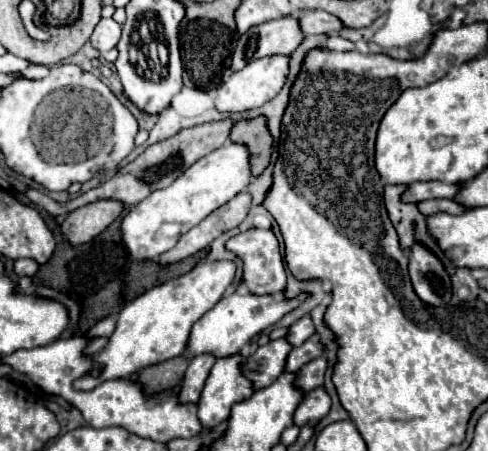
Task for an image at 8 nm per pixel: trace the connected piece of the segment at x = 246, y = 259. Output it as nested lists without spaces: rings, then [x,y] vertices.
[[[249,229],[245,233],[239,233],[231,237],[225,243],[225,249],[235,253],[243,261],[243,275],[241,283],[249,289],[253,295],[275,295],[285,289],[285,263],[279,253],[277,237],[271,229]]]

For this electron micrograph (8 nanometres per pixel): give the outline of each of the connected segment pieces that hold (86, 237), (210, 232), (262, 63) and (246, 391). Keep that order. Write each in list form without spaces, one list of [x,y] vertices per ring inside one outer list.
[[[95,201],[85,207],[75,209],[61,223],[61,233],[71,245],[89,243],[101,231],[105,231],[123,211],[123,205],[117,201]]]
[[[247,191],[237,193],[229,203],[215,209],[209,217],[205,217],[191,231],[187,231],[177,241],[177,245],[173,249],[169,249],[167,253],[163,253],[159,257],[157,263],[159,265],[171,265],[171,263],[177,263],[185,257],[195,255],[197,251],[203,251],[217,235],[237,227],[247,217],[249,205],[251,205],[251,195]]]
[[[273,55],[273,57],[265,57],[265,59],[247,63],[241,71],[225,77],[225,81],[221,83],[221,87],[217,91],[215,109],[223,111],[223,113],[243,113],[243,111],[261,107],[263,103],[267,103],[281,91],[285,79],[287,79],[287,71],[289,71],[289,57],[285,57],[285,55]]]
[[[233,355],[229,359],[217,359],[213,365],[197,403],[197,417],[203,429],[213,429],[223,423],[235,403],[253,395],[251,383],[241,375],[239,369],[243,361],[243,355]]]

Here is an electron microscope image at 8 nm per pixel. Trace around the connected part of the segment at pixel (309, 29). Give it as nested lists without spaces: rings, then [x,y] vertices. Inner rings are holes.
[[[303,11],[297,21],[305,35],[323,35],[343,29],[341,23],[337,23],[337,19],[333,19],[333,15],[329,15],[327,11]]]

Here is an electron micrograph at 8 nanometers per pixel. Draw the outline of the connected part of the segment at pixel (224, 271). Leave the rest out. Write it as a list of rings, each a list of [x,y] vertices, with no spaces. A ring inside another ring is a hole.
[[[201,261],[189,273],[157,285],[127,303],[119,311],[117,327],[107,345],[93,357],[93,361],[101,365],[99,375],[83,375],[73,383],[73,387],[79,391],[91,391],[103,381],[127,379],[149,365],[183,355],[193,323],[199,321],[221,299],[233,277],[233,261]]]

